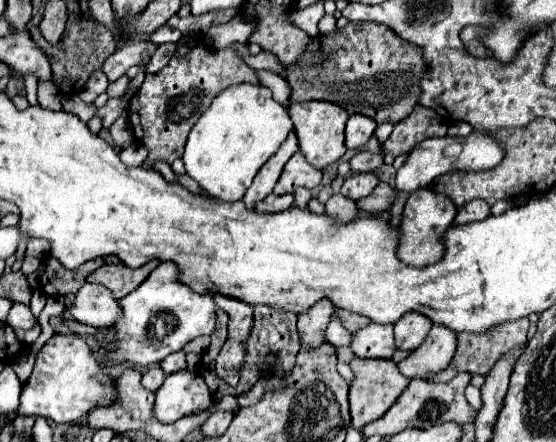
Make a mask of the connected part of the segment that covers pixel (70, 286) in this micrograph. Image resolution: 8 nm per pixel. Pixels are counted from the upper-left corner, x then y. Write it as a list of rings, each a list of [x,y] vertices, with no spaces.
[[[49,258],[45,262],[45,272],[39,278],[39,284],[43,288],[45,294],[49,296],[65,296],[65,294],[75,294],[83,284],[85,278],[97,270],[99,266],[103,266],[105,260],[97,258],[91,262],[85,262],[83,266],[79,266],[77,270],[65,270],[55,258]]]

